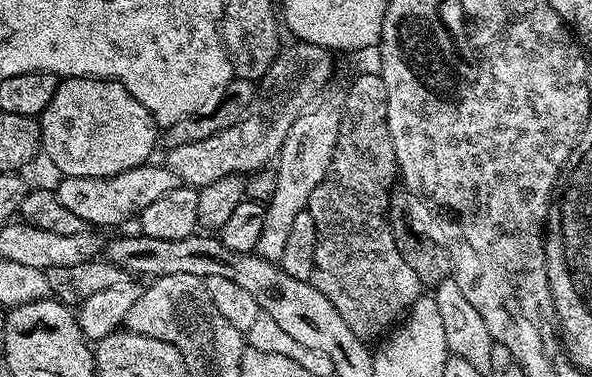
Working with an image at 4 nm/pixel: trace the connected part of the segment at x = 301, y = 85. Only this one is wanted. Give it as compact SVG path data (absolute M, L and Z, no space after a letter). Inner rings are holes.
M300 41L292 44L280 50L273 65L258 80L255 100L237 125L221 129L221 133L213 133L205 141L177 145L166 152L166 166L180 184L196 189L213 185L220 177L262 171L278 156L295 116L312 106L311 98L331 79L330 50Z

